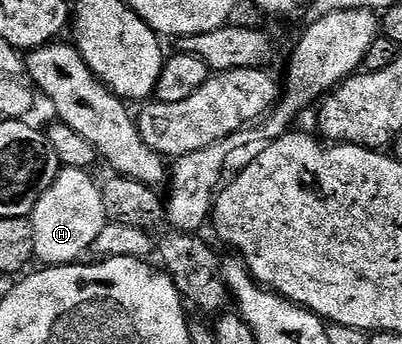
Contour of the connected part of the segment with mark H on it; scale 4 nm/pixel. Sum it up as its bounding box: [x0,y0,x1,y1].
[31,167,107,264]

